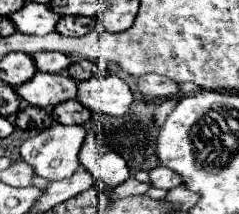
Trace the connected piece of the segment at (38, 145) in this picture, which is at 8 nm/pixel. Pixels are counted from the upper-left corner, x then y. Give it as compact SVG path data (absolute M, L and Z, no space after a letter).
M56 121L56 123L52 123L52 127L44 129L36 137L26 139L20 147L20 155L22 155L22 161L26 161L28 165L34 167L36 175L46 177L50 181L60 181L78 171L78 167L80 167L78 153L80 153L80 145L84 143L84 137L86 137L86 129L82 125L68 127L68 125L60 125Z

